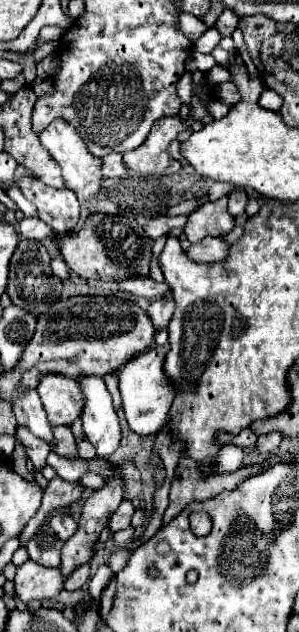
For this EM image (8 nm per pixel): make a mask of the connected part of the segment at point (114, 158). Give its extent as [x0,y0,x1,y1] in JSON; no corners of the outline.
[102,153,126,177]

